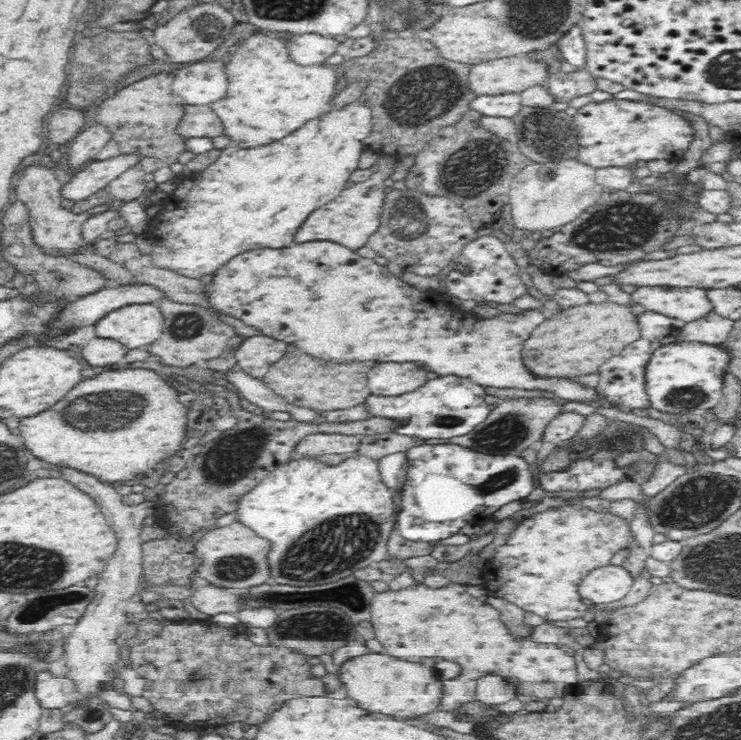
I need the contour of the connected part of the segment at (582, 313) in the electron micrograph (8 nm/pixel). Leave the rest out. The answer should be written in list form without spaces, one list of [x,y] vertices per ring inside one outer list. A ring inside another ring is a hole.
[[[609,300],[602,306],[587,303],[560,310],[556,316],[545,319],[524,341],[521,357],[526,362],[526,368],[530,368],[536,376],[576,379],[597,372],[606,360],[618,356],[628,344],[640,338],[637,315],[629,306],[613,304]],[[586,312],[590,318],[586,318]],[[596,318],[608,320],[598,322]]]

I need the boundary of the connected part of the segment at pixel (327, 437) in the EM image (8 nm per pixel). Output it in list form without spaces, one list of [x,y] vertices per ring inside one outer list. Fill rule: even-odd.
[[[336,433],[308,434],[295,446],[301,458],[316,458],[324,454],[352,454],[359,452],[360,435]]]

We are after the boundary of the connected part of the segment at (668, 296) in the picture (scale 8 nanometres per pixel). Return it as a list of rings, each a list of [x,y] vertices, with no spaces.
[[[661,285],[636,287],[632,302],[646,311],[659,312],[686,323],[712,312],[713,303],[702,288],[671,288]]]

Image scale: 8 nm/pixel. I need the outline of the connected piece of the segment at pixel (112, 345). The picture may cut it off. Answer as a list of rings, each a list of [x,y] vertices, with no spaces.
[[[96,337],[82,346],[80,360],[86,360],[92,366],[112,366],[120,362],[120,358],[126,356],[127,352],[128,348],[117,340]]]

